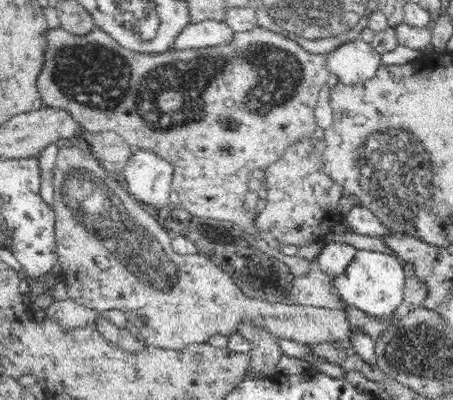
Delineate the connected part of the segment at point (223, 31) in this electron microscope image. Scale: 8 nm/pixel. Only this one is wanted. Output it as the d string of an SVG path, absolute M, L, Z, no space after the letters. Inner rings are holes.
M205 20L199 23L190 22L185 25L177 37L173 39L175 50L196 50L228 43L233 37L233 31L224 21Z

